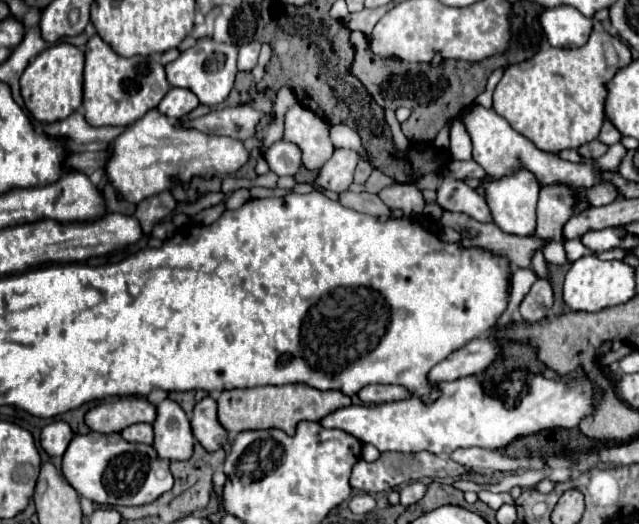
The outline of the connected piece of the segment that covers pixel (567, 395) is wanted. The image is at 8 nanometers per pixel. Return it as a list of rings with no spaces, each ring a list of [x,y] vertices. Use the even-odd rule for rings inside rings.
[[[513,371],[507,379],[507,395],[519,397],[519,405],[513,409],[503,405],[503,393],[489,395],[477,377],[441,383],[441,391],[441,397],[431,405],[423,405],[417,397],[381,405],[349,405],[325,415],[319,423],[323,427],[343,429],[359,441],[375,445],[379,451],[429,451],[435,455],[449,455],[459,447],[499,449],[521,435],[553,427],[577,427],[579,421],[593,411],[595,401],[587,379],[545,379],[543,375],[531,375],[527,371]],[[523,385],[527,385],[527,389],[523,389]]]

